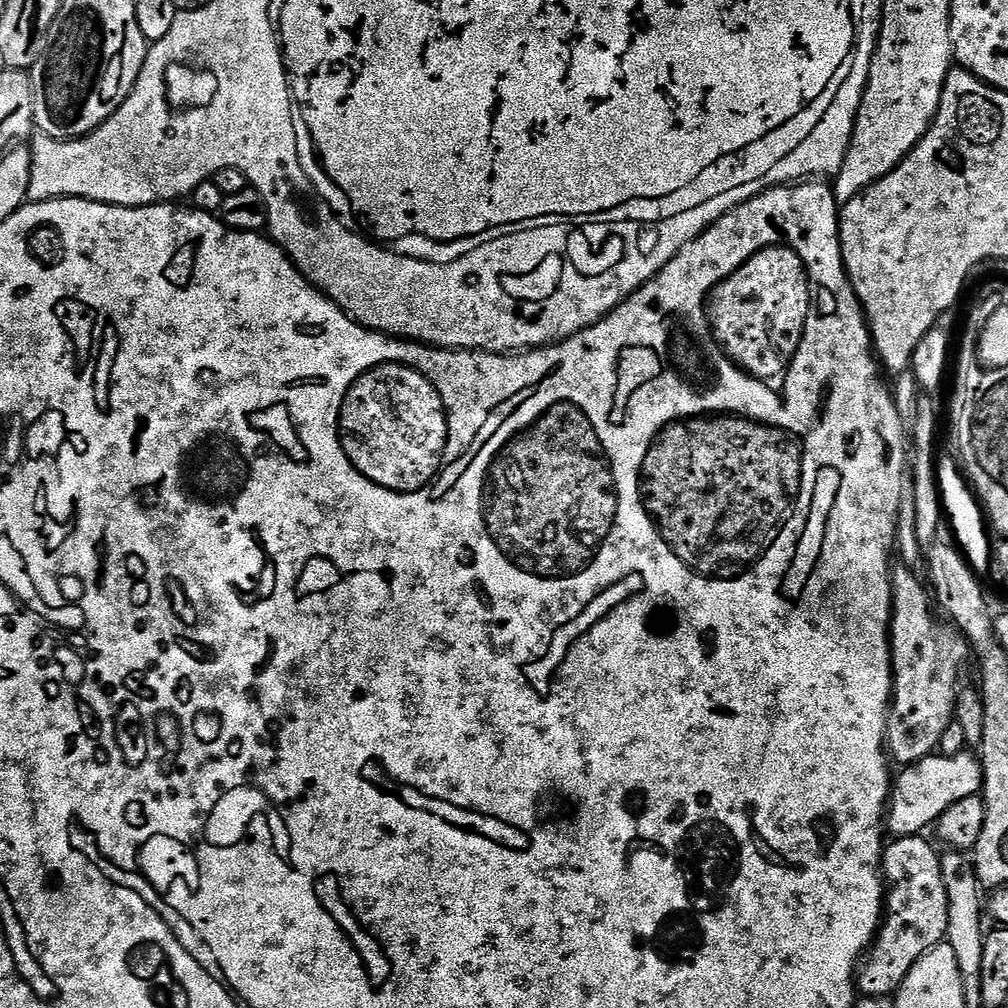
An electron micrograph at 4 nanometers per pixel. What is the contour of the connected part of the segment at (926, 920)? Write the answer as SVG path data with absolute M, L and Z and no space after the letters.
M923 835L896 838L882 853L882 872L890 887L886 892L886 915L858 972L858 988L863 995L865 992L868 996L891 997L900 989L912 967L931 948L945 943L948 900L940 869L942 856L924 839Z

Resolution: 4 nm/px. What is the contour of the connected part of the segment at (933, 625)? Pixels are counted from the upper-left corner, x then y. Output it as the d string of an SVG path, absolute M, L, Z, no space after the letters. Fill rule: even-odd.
M897 571L894 576L894 583L892 586L892 622L890 625L890 643L892 645L892 670L894 673L894 691L892 693L892 702L890 705L890 711L888 714L888 730L886 733L886 748L890 753L891 759L896 760L900 763L900 766L909 766L919 762L920 759L924 759L927 756L932 756L933 753L937 751L934 746L934 742L940 742L945 731L948 729L950 724L954 721L956 715L956 708L958 705L958 691L956 692L956 687L960 684L960 671L964 668L964 663L968 660L968 652L970 656L970 645L968 643L967 636L963 632L957 630L951 623L939 620L938 617L932 613L932 608L934 609L933 601L930 599L930 592L927 588L924 589L920 585L919 575L915 571L910 573L908 576L903 576L900 571Z

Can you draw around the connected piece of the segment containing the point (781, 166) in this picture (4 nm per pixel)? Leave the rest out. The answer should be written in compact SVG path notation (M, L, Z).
M863 75L857 80L848 80L848 88L836 88L833 95L836 100L828 107L824 107L824 112L816 120L816 124L808 130L803 138L792 151L787 153L782 162L778 162L776 172L785 172L796 182L805 178L829 178L835 177L844 165L844 156L848 153L848 146L852 139L852 126L856 122L856 112L860 109L860 98L864 95L864 85L866 83Z

